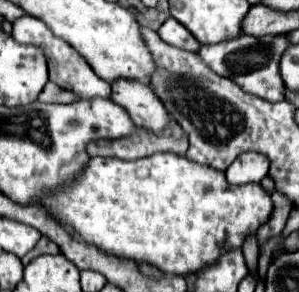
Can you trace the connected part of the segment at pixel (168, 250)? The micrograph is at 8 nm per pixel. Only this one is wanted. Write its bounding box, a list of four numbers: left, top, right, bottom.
[42,152,274,276]

